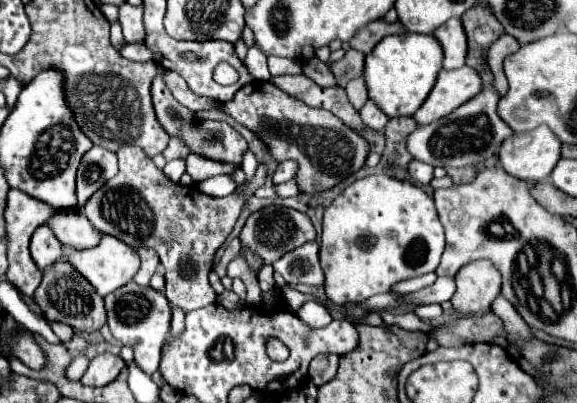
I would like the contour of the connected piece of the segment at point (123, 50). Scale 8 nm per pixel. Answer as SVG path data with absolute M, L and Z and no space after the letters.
M140 41L140 43L126 43L120 47L118 51L124 59L130 59L130 61L140 61L140 63L146 63L146 61L152 61L152 51Z

